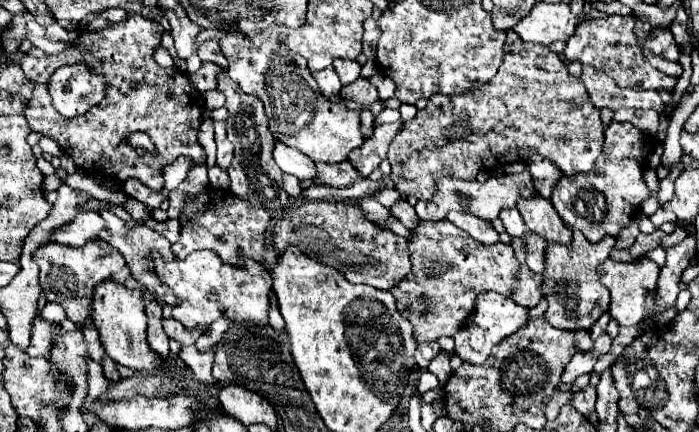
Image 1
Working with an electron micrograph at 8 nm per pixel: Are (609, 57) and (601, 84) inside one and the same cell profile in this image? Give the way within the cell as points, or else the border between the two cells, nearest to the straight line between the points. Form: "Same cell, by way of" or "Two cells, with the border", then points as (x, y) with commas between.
Two cells, with the border (583, 64), (591, 64), (597, 69), (603, 70), (609, 77), (615, 80), (619, 87), (642, 91), (658, 90)

